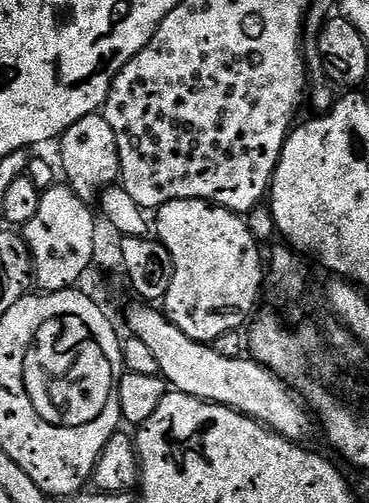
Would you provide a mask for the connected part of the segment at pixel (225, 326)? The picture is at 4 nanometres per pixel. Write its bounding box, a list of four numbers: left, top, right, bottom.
[154,199,266,345]

